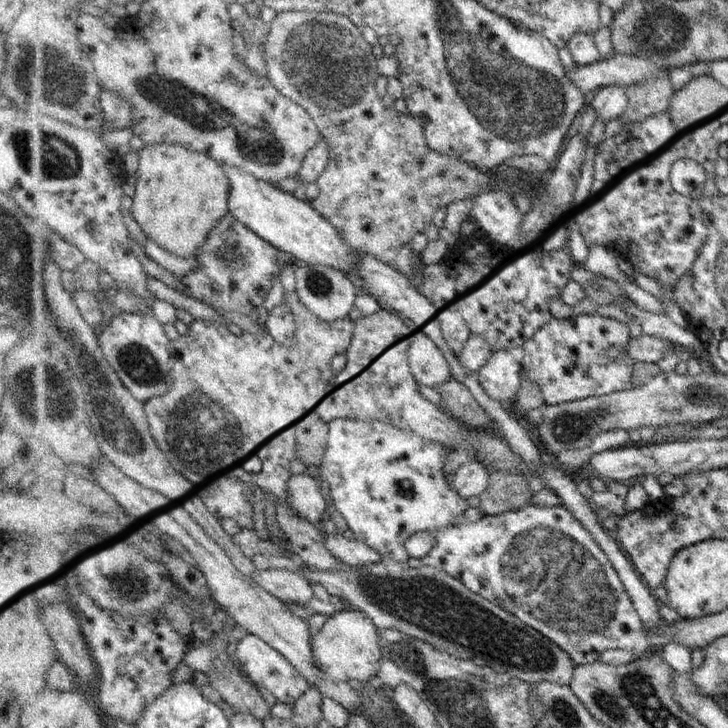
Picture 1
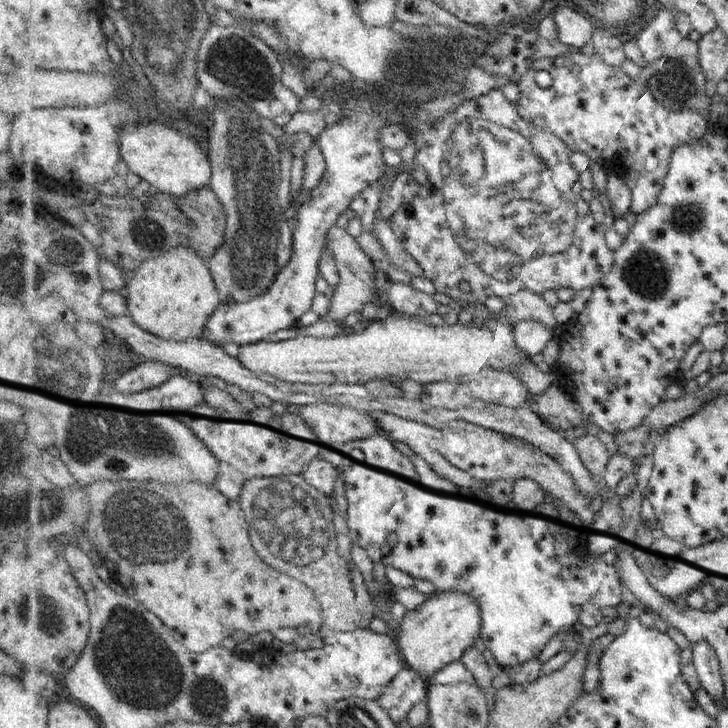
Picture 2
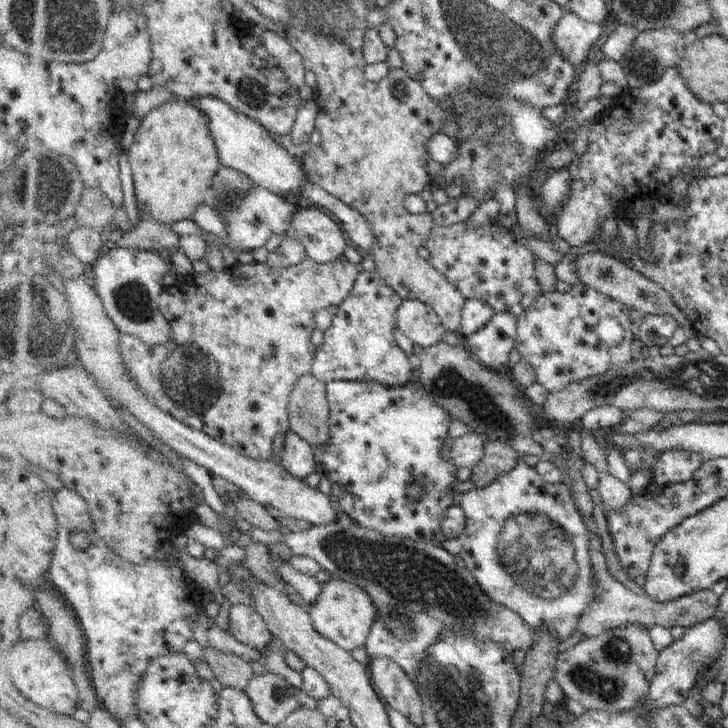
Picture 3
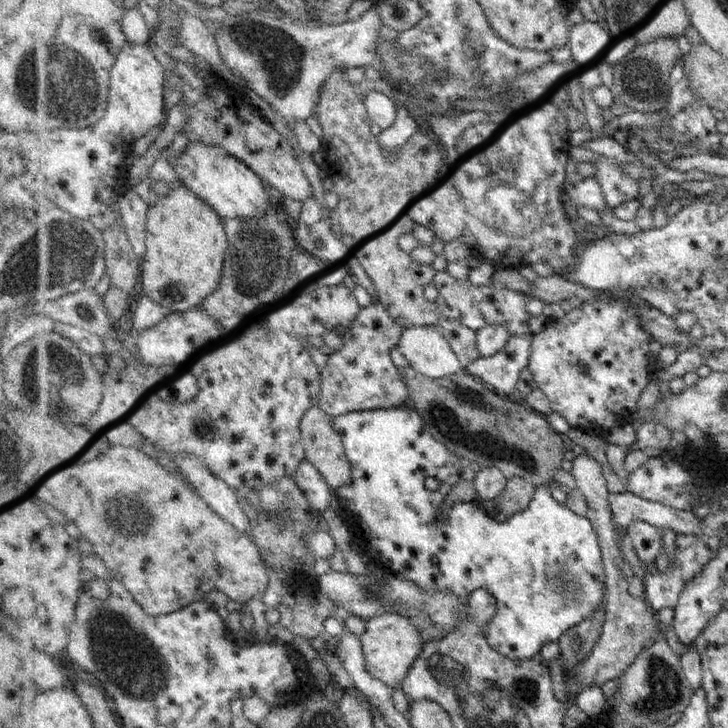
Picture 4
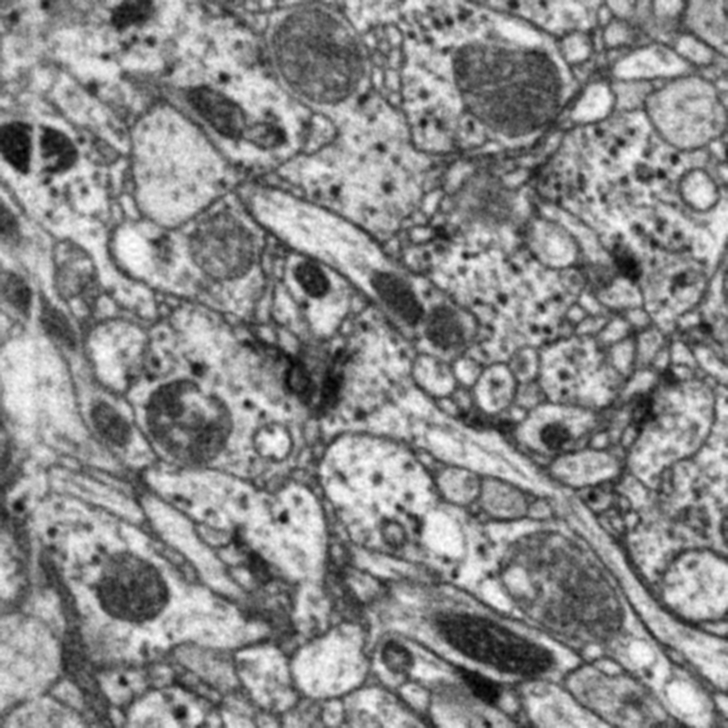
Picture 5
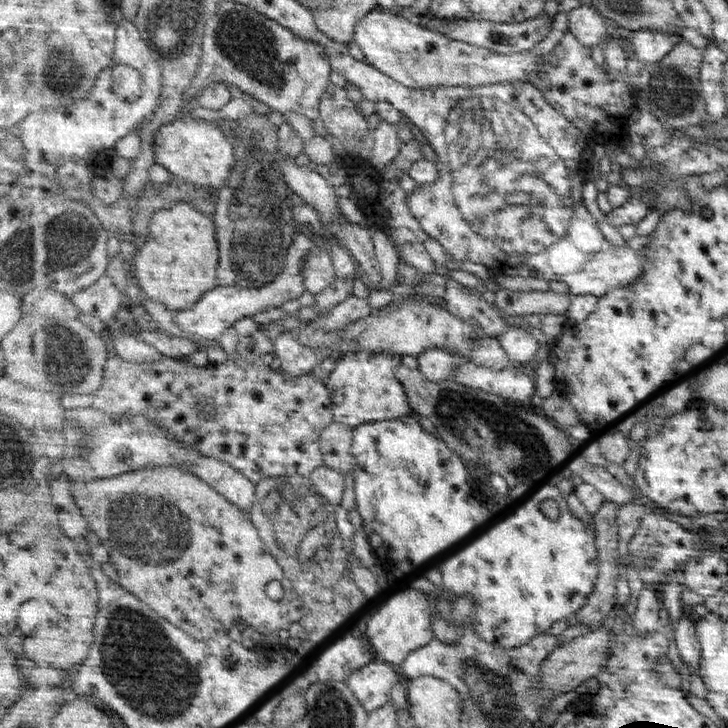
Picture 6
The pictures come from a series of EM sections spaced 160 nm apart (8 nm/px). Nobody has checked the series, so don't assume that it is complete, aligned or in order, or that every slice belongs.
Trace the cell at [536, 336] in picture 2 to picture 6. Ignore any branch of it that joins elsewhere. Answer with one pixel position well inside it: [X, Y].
[520, 344]

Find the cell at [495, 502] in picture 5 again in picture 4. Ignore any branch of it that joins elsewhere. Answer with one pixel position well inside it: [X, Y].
[520, 494]

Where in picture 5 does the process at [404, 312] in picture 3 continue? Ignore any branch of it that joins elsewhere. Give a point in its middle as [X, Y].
[433, 376]

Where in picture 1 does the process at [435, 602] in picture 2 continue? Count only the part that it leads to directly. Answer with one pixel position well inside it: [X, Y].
[349, 647]

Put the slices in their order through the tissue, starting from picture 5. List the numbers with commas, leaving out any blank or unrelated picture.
5, 1, 3, 4, 6, 2

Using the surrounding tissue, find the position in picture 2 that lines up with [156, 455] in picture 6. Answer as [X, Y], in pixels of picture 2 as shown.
[149, 453]

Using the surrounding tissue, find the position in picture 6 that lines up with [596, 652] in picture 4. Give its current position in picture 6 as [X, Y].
[592, 637]

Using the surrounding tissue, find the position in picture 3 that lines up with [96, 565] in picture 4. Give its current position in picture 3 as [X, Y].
[81, 518]

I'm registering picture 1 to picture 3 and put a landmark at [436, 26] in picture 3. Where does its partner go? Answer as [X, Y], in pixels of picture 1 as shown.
[437, 72]

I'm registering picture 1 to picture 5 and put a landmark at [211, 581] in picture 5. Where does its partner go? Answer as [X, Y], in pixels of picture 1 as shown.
[205, 571]

